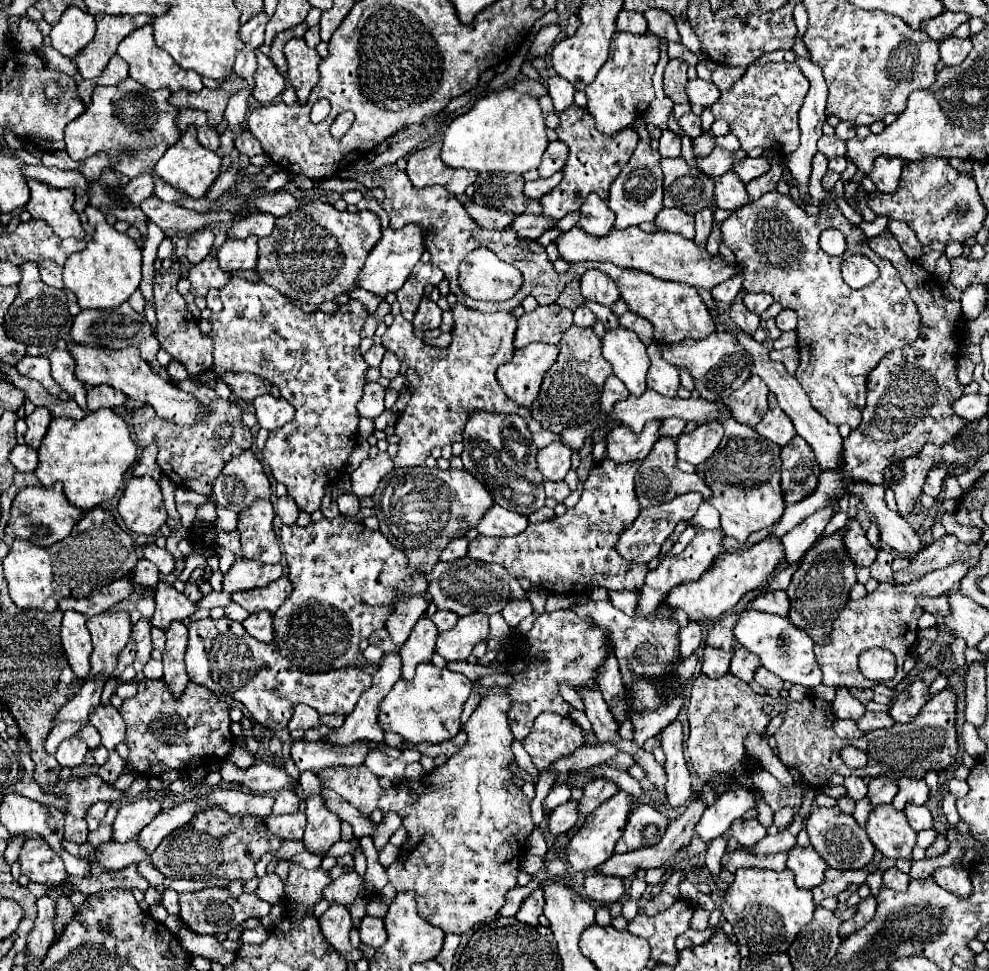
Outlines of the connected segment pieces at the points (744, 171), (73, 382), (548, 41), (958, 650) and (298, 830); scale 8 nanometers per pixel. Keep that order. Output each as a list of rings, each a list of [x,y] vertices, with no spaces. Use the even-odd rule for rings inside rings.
[[[744,157],[744,159],[740,159],[740,161],[736,161],[736,163],[732,165],[732,171],[734,171],[736,175],[740,175],[740,179],[742,179],[744,185],[750,183],[752,179],[764,175],[768,169],[770,169],[770,163],[768,163],[764,157],[758,157],[758,159]]]
[[[56,349],[48,359],[50,359],[50,365],[52,365],[52,377],[56,379],[56,383],[66,393],[70,393],[70,397],[84,409],[86,407],[86,387],[74,375],[76,361],[74,361],[72,353],[68,353],[66,349]]]
[[[546,25],[546,27],[542,27],[538,31],[532,47],[530,47],[530,57],[542,57],[542,55],[546,55],[558,33],[560,33],[558,25]]]
[[[956,637],[952,641],[952,653],[954,653],[954,659],[958,669],[962,669],[966,665],[966,661],[964,661],[964,649],[966,649],[966,641],[960,639],[960,637]]]
[[[292,813],[292,815],[268,815],[262,819],[262,825],[278,839],[302,839],[304,827],[306,827],[306,815],[304,813]]]

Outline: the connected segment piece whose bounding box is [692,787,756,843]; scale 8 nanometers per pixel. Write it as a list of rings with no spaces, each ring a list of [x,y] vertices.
[[[734,787],[730,791],[724,791],[714,805],[710,805],[700,821],[694,827],[692,839],[700,837],[704,843],[710,843],[712,839],[724,835],[730,825],[740,819],[748,809],[752,809],[756,803],[756,791],[754,789],[742,789]]]

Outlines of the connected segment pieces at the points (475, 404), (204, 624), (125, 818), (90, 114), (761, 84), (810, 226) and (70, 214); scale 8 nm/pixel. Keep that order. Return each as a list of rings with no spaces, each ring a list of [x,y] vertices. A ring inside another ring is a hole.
[[[456,303],[452,309],[454,317],[454,329],[452,329],[452,343],[444,349],[440,347],[428,347],[420,343],[420,339],[412,333],[412,323],[406,321],[402,315],[394,317],[394,323],[386,329],[382,337],[382,345],[388,351],[394,351],[396,357],[400,357],[402,363],[408,363],[406,369],[406,381],[408,381],[408,391],[410,391],[410,401],[400,415],[396,423],[396,435],[400,437],[398,441],[398,455],[394,457],[396,467],[416,467],[424,465],[424,459],[430,455],[434,447],[444,447],[456,441],[462,441],[462,427],[464,427],[464,417],[472,409],[482,409],[482,411],[500,411],[500,413],[520,413],[526,421],[530,419],[530,411],[524,407],[518,407],[514,401],[508,401],[504,391],[500,389],[496,381],[496,367],[510,361],[514,355],[514,335],[516,335],[516,323],[518,319],[510,311],[496,311],[496,313],[482,313],[478,309],[470,309],[462,303]]]
[[[226,617],[220,619],[200,619],[190,621],[188,625],[188,651],[186,651],[186,669],[194,683],[208,687],[216,695],[232,697],[248,709],[252,719],[270,731],[286,729],[292,705],[302,701],[322,713],[340,713],[348,715],[360,693],[368,689],[370,675],[362,669],[348,667],[332,673],[308,675],[300,673],[292,661],[280,655],[274,643],[256,641],[246,633],[246,629]]]
[[[140,797],[136,803],[122,805],[118,809],[116,821],[112,825],[112,841],[126,843],[134,839],[142,827],[146,827],[158,813],[162,811],[160,803],[156,799],[144,799]]]
[[[132,77],[120,81],[112,87],[96,87],[92,93],[92,103],[86,111],[66,125],[66,153],[74,161],[84,161],[90,155],[106,153],[112,167],[126,175],[136,177],[140,173],[148,172],[154,177],[154,195],[162,201],[178,203],[188,195],[174,189],[171,185],[160,179],[154,171],[156,161],[172,147],[178,137],[178,113],[180,109],[168,103],[170,91],[156,89],[150,91]]]
[[[752,63],[744,77],[740,77],[730,89],[722,91],[720,99],[710,109],[716,119],[728,121],[730,131],[736,133],[744,151],[760,147],[786,157],[800,145],[796,117],[808,87],[810,83],[796,63]]]
[[[768,191],[758,201],[752,201],[744,205],[744,209],[736,209],[720,227],[722,241],[736,253],[738,263],[742,267],[744,275],[744,291],[764,291],[774,297],[782,307],[794,309],[798,313],[798,353],[800,353],[800,365],[796,371],[796,379],[802,385],[804,393],[810,397],[812,407],[826,417],[832,425],[850,425],[850,429],[856,429],[860,425],[860,415],[866,405],[866,379],[868,373],[880,363],[880,359],[898,349],[906,347],[916,341],[918,329],[920,329],[920,315],[916,311],[916,305],[910,299],[910,293],[906,285],[900,279],[900,273],[896,267],[890,265],[890,261],[878,257],[868,247],[868,237],[850,225],[840,209],[828,209],[828,213],[808,215],[802,207],[798,207],[790,197],[780,195],[778,191]],[[836,227],[846,237],[846,251],[840,257],[826,255],[820,245],[818,237],[824,229]],[[852,253],[862,253],[874,261],[874,265],[880,269],[878,281],[868,285],[868,291],[856,291],[850,289],[840,273],[840,265],[846,257]]]
[[[28,179],[28,185],[32,191],[32,199],[28,201],[26,209],[32,215],[32,219],[46,221],[62,239],[84,239],[82,223],[72,209],[74,195],[70,193],[70,189],[56,189],[34,179]]]

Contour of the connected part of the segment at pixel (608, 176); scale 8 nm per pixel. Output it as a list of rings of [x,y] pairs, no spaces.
[[[570,105],[562,113],[558,113],[558,117],[560,117],[560,125],[556,127],[558,139],[568,145],[570,153],[568,153],[566,165],[562,169],[562,173],[564,173],[562,181],[558,183],[558,187],[554,187],[550,193],[546,193],[540,199],[542,215],[550,217],[554,221],[560,221],[562,217],[566,217],[572,211],[578,211],[588,193],[598,193],[602,199],[606,199],[610,183],[618,177],[620,169],[628,163],[630,155],[634,153],[634,149],[638,145],[638,133],[630,127],[622,129],[620,133],[610,135],[610,137],[602,135],[596,129],[594,117],[586,109],[580,109],[578,105]]]

